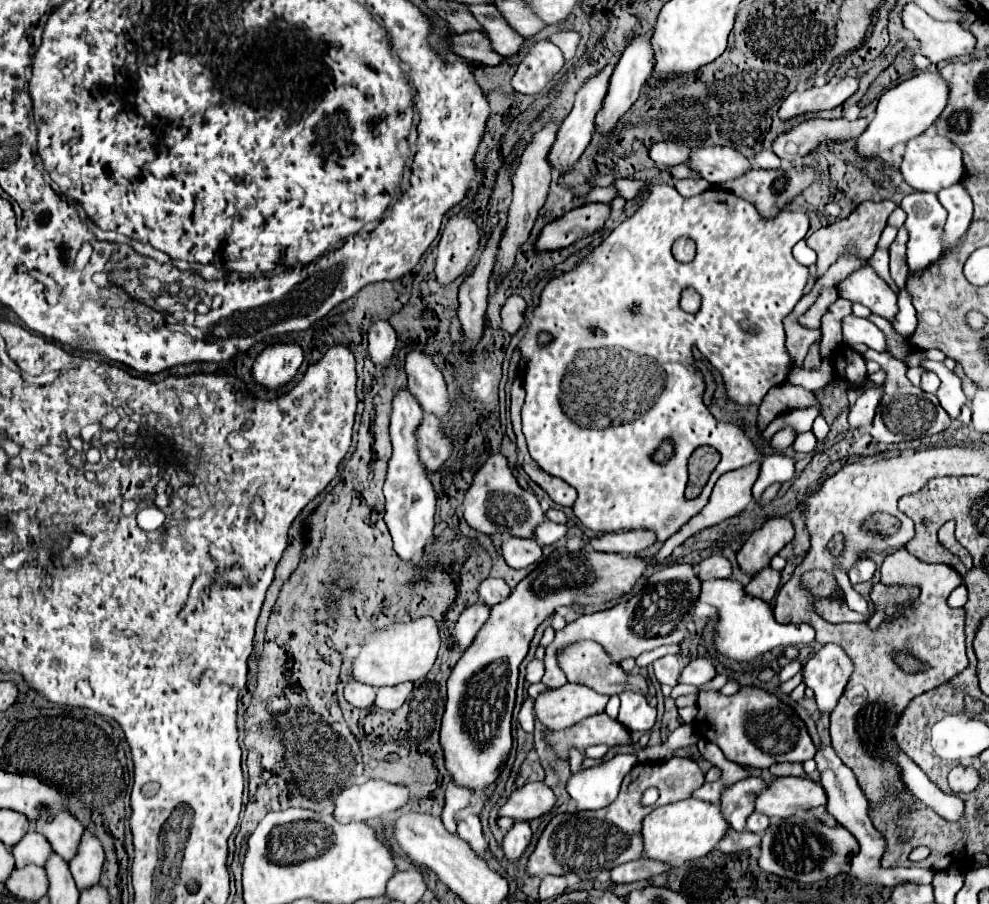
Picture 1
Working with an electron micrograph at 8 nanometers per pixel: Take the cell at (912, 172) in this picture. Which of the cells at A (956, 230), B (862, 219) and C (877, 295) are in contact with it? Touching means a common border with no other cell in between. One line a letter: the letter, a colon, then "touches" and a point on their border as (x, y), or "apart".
A: touches (949, 186)
B: apart
C: apart

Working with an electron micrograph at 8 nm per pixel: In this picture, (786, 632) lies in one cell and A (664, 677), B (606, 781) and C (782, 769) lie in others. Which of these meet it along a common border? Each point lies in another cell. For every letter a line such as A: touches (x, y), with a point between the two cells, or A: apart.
A: apart
B: apart
C: apart

